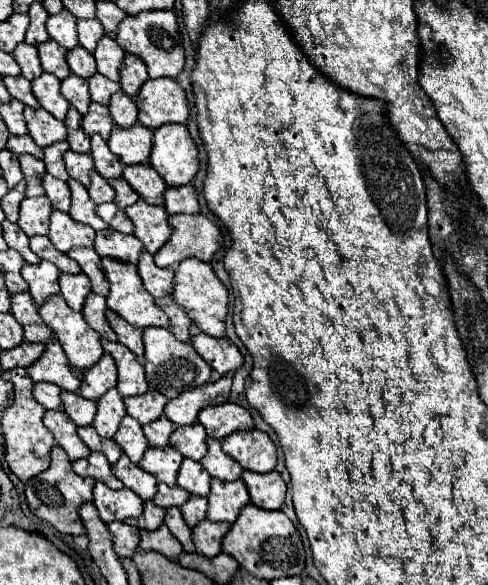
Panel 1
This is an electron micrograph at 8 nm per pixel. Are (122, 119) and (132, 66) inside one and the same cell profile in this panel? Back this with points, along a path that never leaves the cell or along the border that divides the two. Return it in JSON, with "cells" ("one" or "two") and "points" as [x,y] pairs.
{"cells":"two","points":[[121,89],[126,94],[128,94],[130,98],[134,99]]}

